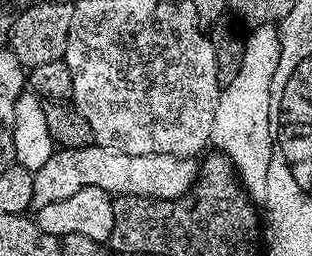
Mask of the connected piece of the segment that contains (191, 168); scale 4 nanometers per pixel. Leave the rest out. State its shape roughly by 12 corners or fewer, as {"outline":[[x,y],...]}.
{"outline":[[58,148],[34,171],[30,210],[89,186],[179,198],[199,163]]}

